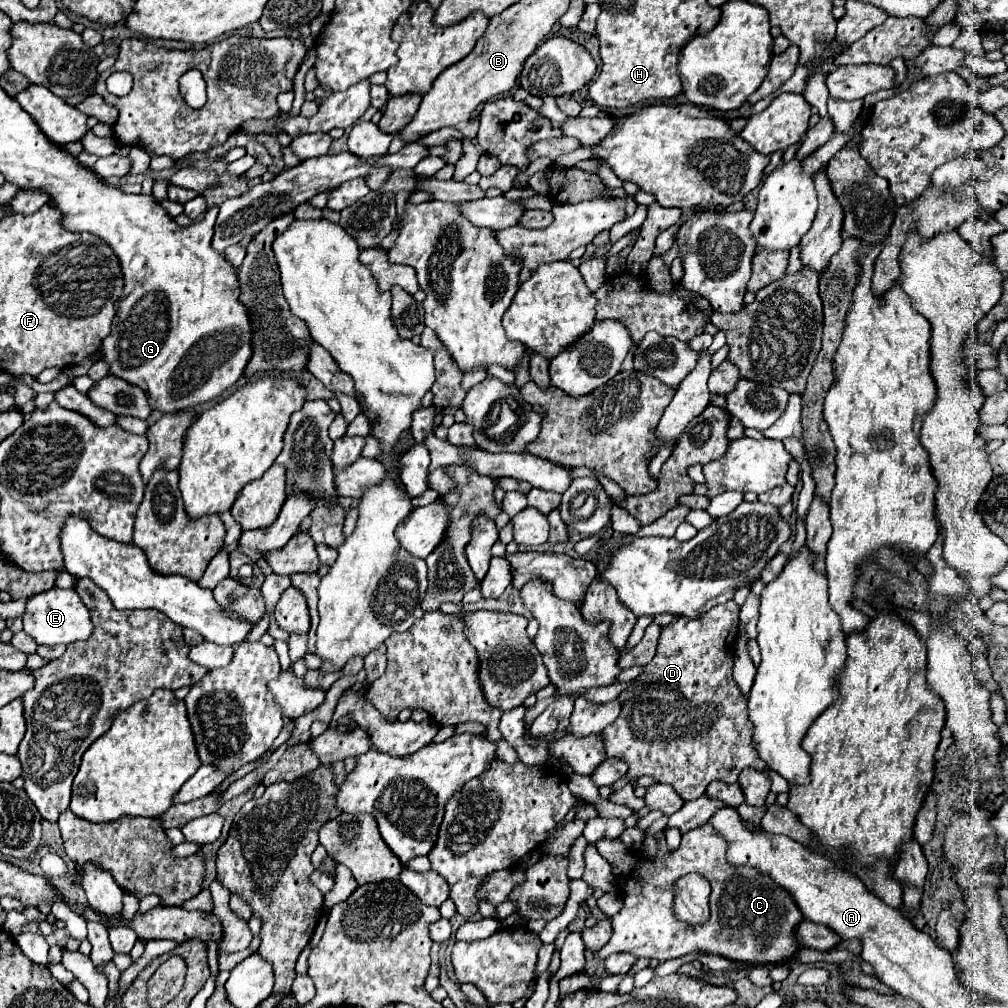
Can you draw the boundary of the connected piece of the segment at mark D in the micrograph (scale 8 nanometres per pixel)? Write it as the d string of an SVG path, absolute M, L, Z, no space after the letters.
M728 600L694 620L678 616L668 626L662 626L656 656L644 666L644 672L620 692L618 700L622 702L622 712L602 732L606 756L628 764L628 772L612 784L612 790L624 788L632 778L654 776L656 782L670 784L682 800L696 800L714 780L734 784L744 768L754 768L758 772L768 768L758 752L754 752L754 724L748 716L748 698L732 678L732 646L738 634L738 610L740 606Z

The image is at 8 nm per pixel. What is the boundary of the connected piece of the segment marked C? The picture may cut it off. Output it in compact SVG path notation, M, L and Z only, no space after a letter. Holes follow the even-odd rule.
M708 824L686 832L680 848L670 854L662 834L658 834L658 840L658 856L650 862L642 860L638 852L626 850L620 840L600 840L596 844L598 852L612 864L624 898L624 908L610 918L610 942L592 952L596 962L604 962L614 952L628 952L636 958L656 958L658 962L664 962L694 950L702 950L706 954L718 954L738 962L776 964L790 960L790 956L800 948L794 942L794 928L802 920L802 914L792 896L754 868L732 868L728 862L724 862L724 840L716 838ZM690 872L702 874L712 884L710 920L702 926L678 924L678 920L672 916L674 882Z

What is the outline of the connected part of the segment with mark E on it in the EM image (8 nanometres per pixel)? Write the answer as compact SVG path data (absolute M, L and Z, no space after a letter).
M52 588L48 592L30 596L22 620L24 620L24 632L32 636L38 644L48 644L48 646L70 644L74 640L86 640L92 634L90 614L74 590Z

